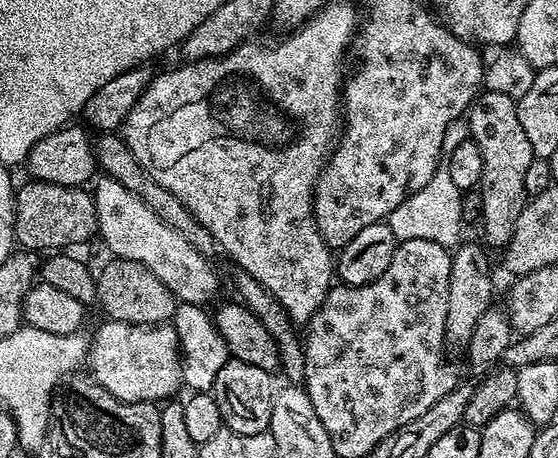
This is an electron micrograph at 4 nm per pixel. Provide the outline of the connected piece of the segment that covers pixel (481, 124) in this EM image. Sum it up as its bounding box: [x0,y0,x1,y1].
[468,91,536,248]

